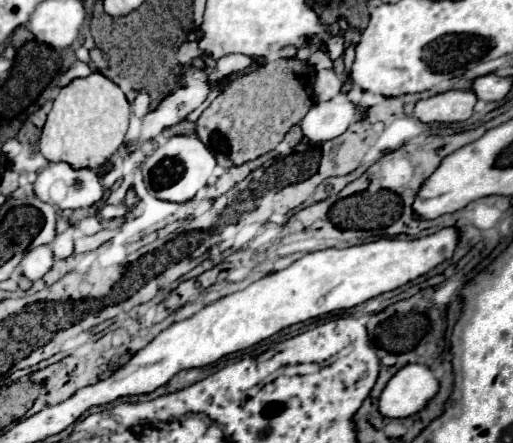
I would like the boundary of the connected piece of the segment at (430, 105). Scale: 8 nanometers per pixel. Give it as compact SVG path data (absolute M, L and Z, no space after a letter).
M450 90L416 102L414 118L420 122L462 122L472 116L474 102L476 96L470 90Z

